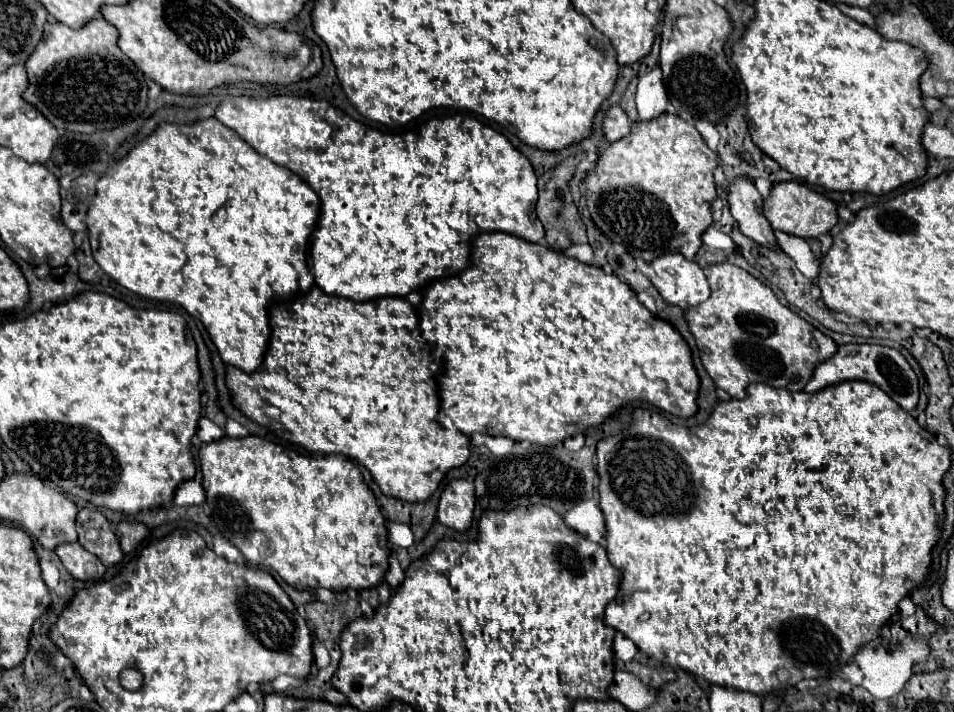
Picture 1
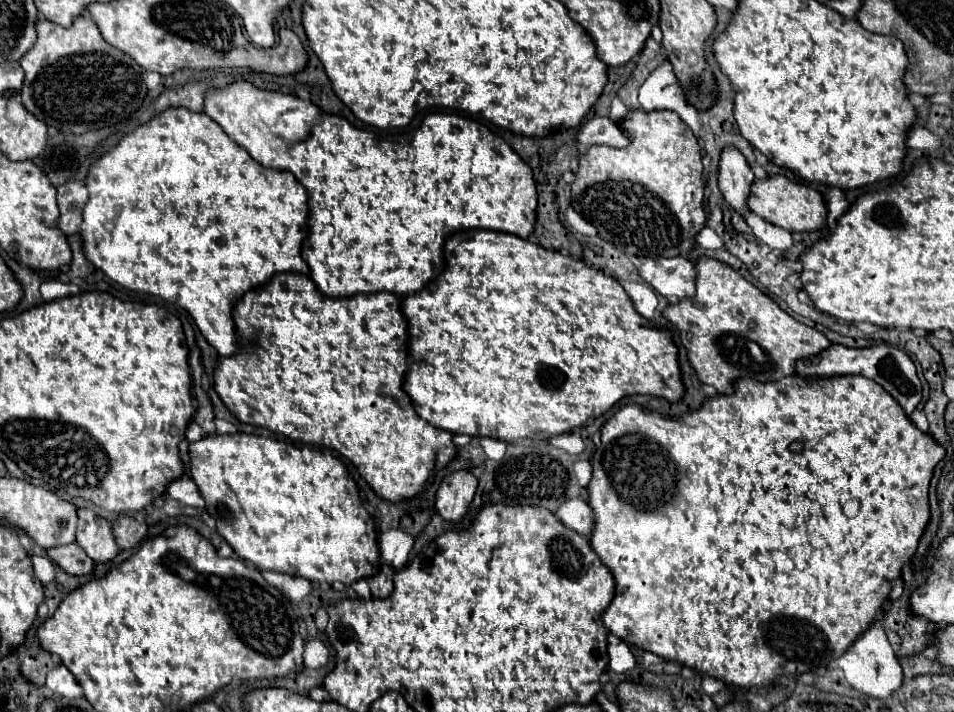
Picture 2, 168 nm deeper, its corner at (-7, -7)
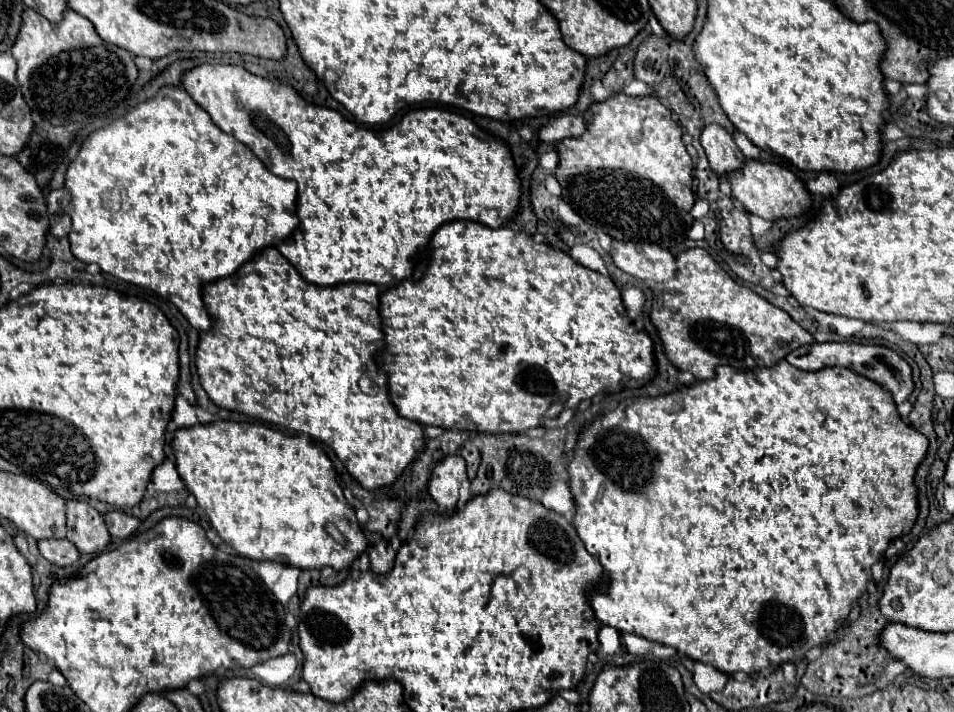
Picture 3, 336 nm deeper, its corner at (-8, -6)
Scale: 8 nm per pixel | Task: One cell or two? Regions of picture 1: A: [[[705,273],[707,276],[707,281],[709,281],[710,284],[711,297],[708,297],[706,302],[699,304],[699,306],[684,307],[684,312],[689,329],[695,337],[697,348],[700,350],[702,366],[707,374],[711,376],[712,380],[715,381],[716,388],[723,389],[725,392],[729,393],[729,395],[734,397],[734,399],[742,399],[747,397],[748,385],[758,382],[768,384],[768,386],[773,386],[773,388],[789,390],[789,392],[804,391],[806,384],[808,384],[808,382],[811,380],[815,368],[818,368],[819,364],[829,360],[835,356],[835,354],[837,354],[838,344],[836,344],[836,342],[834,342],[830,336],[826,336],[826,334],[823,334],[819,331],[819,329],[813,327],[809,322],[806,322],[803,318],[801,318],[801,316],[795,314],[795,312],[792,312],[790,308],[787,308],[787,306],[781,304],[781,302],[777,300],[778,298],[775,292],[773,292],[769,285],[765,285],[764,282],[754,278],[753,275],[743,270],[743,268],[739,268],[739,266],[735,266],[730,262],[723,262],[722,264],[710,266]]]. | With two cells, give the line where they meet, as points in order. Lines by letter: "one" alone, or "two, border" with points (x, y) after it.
A: one

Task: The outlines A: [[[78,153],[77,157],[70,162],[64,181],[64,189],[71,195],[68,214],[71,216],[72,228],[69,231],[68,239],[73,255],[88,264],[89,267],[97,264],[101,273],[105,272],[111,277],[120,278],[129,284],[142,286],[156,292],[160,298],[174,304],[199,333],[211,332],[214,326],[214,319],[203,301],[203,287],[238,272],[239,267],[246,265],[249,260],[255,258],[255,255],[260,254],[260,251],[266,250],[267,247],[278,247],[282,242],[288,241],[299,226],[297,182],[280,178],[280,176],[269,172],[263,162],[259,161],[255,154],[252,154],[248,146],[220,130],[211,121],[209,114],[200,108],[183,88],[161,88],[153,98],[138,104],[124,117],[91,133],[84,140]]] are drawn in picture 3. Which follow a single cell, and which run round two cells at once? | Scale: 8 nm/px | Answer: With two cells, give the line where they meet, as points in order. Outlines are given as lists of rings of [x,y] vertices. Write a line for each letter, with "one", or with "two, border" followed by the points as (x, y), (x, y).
A: one

